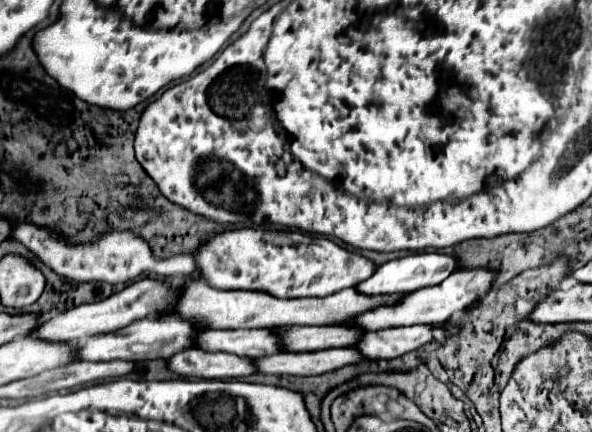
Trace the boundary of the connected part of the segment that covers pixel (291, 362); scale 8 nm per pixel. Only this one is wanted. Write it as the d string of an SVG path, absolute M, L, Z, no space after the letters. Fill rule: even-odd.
M354 347L322 349L316 353L276 353L256 359L260 373L266 375L322 375L344 365L360 363L364 355Z

